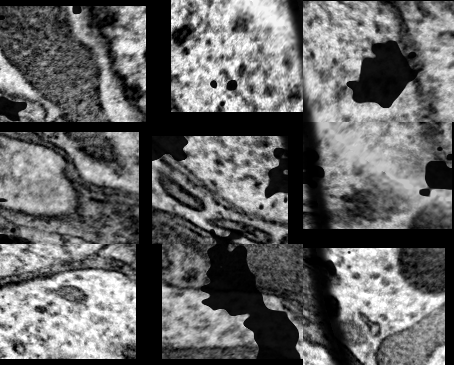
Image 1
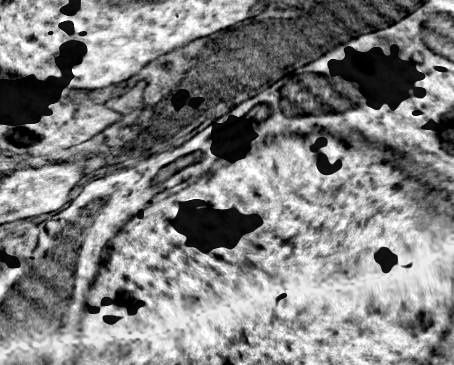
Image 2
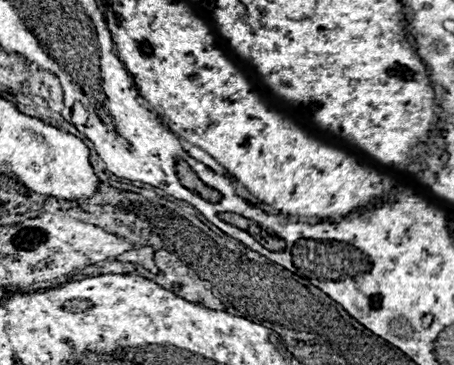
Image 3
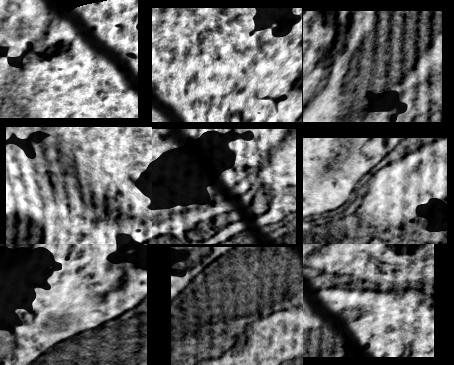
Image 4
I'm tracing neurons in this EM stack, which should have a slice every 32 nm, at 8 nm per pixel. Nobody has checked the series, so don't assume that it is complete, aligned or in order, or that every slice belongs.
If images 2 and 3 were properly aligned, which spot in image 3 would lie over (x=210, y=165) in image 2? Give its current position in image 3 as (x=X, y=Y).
(x=229, y=189)

